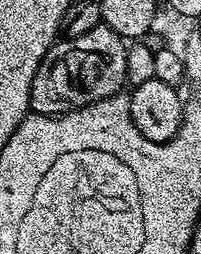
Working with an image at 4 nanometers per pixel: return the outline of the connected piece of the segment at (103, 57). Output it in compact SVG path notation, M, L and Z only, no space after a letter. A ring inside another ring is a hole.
M98 24L81 38L56 39L31 83L31 112L37 116L61 116L101 98L115 96L127 84L125 54L128 41L106 24Z

